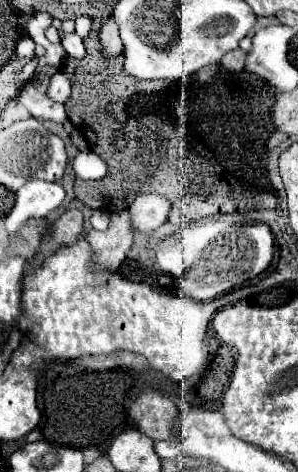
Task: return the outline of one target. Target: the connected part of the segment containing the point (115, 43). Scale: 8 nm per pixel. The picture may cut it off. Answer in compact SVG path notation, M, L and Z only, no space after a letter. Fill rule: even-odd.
M107 19L99 31L99 41L103 47L103 53L107 59L115 59L121 53L121 39L119 39L119 31L113 19Z

